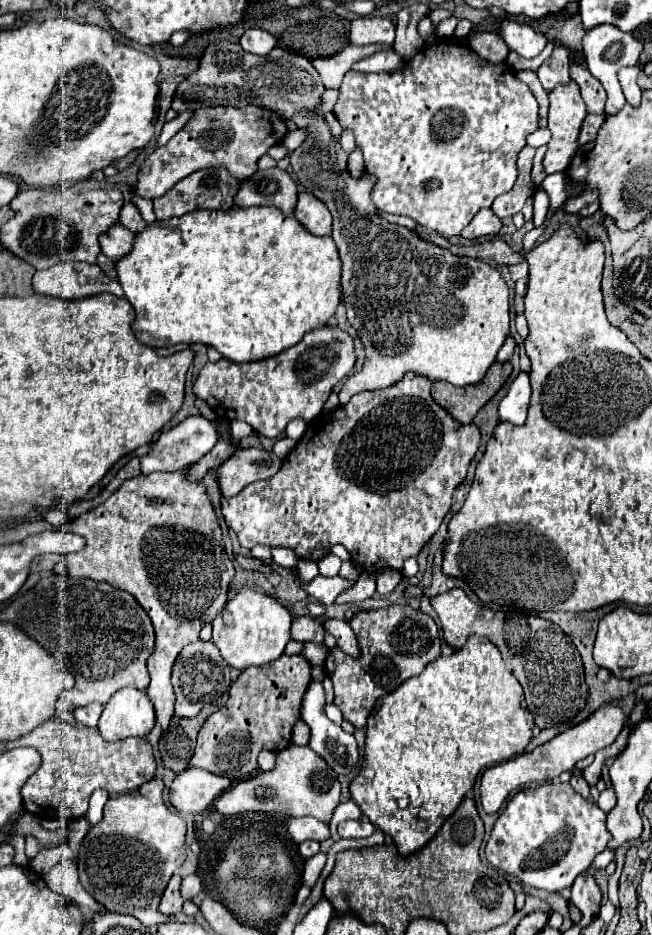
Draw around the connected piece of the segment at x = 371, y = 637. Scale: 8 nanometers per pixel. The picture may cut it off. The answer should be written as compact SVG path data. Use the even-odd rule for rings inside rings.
M393 604L379 610L361 610L351 618L361 654L357 658L339 648L331 648L325 670L335 688L335 706L355 728L365 728L367 716L377 698L393 692L401 682L423 672L423 668L441 656L437 624L431 616L407 604Z

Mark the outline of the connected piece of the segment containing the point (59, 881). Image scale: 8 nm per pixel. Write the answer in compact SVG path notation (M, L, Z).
M63 860L59 864L55 864L51 868L51 872L47 872L43 876L43 880L47 882L47 886L51 890L55 890L57 894L63 894L67 900L75 902L81 908L87 908L91 912L107 912L103 906L95 904L95 900L91 898L91 894L87 894L83 890L83 886L79 884L77 878L77 866L73 860Z

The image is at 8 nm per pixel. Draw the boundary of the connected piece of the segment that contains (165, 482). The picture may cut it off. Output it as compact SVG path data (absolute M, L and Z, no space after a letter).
M191 466L183 472L155 472L129 478L107 502L61 526L61 530L81 534L87 540L83 550L63 556L69 576L107 582L133 594L153 622L157 638L147 662L151 676L147 696L155 706L157 722L145 736L151 746L157 746L173 718L171 666L181 648L199 638L203 624L213 622L225 608L227 588L235 574L221 546L219 518L209 500L207 486L201 480L191 482L189 470Z

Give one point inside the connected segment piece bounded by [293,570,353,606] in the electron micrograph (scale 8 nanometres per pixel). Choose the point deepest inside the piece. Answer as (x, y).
(325, 590)

